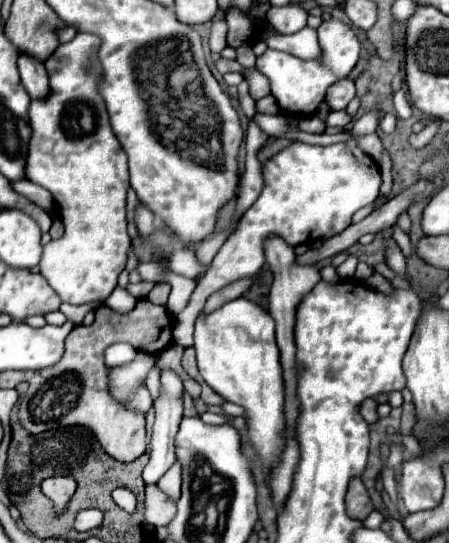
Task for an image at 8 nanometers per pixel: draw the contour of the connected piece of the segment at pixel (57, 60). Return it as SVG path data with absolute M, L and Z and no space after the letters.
M78 32L74 36L74 40L70 40L66 44L60 44L54 50L54 54L44 62L46 72L48 72L48 78L50 78L50 94L46 98L42 98L42 100L32 100L30 102L30 108L28 108L28 124L32 128L32 138L30 138L30 144L28 144L28 156L26 156L24 174L26 174L26 180L30 180L34 184L40 184L42 188L46 188L52 194L52 198L54 198L54 202L58 206L60 218L62 218L62 222L66 226L66 232L64 232L62 238L52 240L50 244L44 246L44 254L42 254L42 262L40 262L40 274L56 290L56 294L60 296L60 300L62 302L68 302L68 304L104 302L110 296L110 292L116 288L116 284L118 284L118 274L126 266L126 250L130 246L130 238L128 238L128 232L126 232L126 192L130 188L130 182L128 182L128 164L126 164L126 152L122 150L118 138L112 132L108 110L106 110L106 102L104 102L104 98L98 92L98 84L100 84L98 82L100 80L100 66L98 66L98 58L96 58L98 46L100 46L100 38L96 34L86 34L86 32Z

